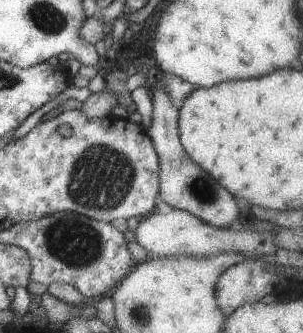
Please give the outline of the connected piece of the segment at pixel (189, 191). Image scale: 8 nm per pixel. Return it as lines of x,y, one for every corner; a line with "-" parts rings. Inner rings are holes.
164,86
152,90
151,106
151,122
145,133
151,139
159,161
158,200
172,208
195,215
205,224
219,228
235,226
238,219
238,201
187,156
179,140
179,109
173,106

